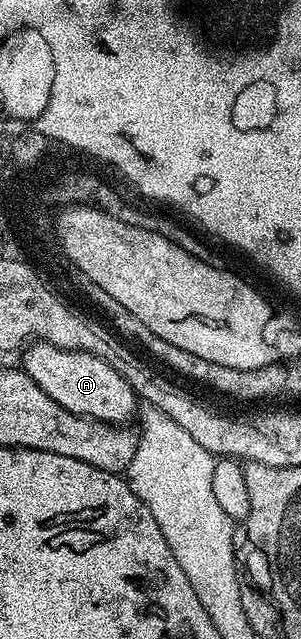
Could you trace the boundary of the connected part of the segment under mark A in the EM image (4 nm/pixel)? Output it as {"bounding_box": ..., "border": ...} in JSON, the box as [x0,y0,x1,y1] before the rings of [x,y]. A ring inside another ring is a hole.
{"bounding_box":[23,341,139,424],"border":[[[34,341],[24,351],[23,369],[55,404],[67,408],[67,412],[78,414],[80,418],[93,418],[97,422],[110,424],[128,423],[133,409],[139,406],[131,384],[111,368],[111,364],[93,354],[82,354],[80,350],[64,350],[50,342]],[[29,350],[29,351],[28,351]],[[26,353],[26,354],[25,354]]]}

